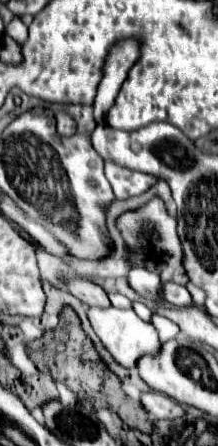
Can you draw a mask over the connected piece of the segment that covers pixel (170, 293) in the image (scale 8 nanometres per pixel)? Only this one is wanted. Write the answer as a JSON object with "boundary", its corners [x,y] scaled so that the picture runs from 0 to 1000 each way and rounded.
{"boundary":[[[748,635],[739,648],[729,648],[729,661],[739,661],[739,675],[766,679],[766,684],[858,688],[876,679],[867,652],[830,639],[803,639],[803,635]]]}

